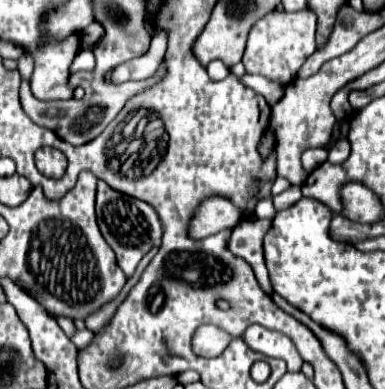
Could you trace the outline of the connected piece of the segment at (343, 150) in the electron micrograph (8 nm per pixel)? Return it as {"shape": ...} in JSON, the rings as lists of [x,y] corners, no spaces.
{"shape":[[[337,140],[335,146],[329,150],[329,162],[333,162],[333,164],[345,162],[347,156],[349,156],[349,142],[347,140]]]}

